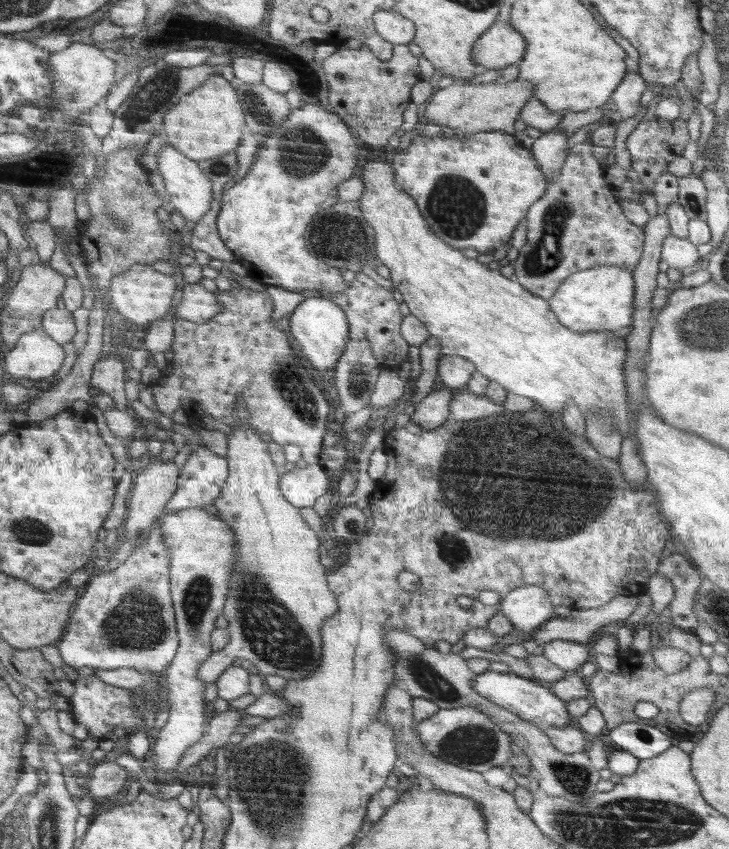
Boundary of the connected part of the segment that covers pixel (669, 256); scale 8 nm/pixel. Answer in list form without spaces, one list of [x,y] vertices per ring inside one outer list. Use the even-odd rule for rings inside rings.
[[[668,234],[662,242],[661,261],[673,269],[692,267],[700,258],[696,244],[692,244],[688,238],[678,238],[674,234]]]

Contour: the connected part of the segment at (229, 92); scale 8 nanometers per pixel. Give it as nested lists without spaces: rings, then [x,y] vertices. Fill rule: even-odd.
[[[222,76],[210,78],[202,88],[186,96],[186,100],[167,114],[165,126],[171,144],[198,162],[236,151],[244,129],[244,116],[238,98],[236,85]]]

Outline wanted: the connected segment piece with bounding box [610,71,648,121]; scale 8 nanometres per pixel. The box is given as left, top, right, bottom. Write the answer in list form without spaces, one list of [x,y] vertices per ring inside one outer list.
[[[631,71],[624,77],[614,95],[610,96],[614,108],[622,116],[622,121],[639,114],[640,97],[647,88],[648,85],[636,72]]]

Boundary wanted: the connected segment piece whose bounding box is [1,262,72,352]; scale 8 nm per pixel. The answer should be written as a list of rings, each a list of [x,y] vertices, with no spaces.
[[[44,262],[39,265],[28,265],[22,273],[20,282],[5,301],[5,308],[1,312],[3,344],[7,352],[17,348],[22,336],[43,327],[45,315],[58,308],[60,299],[63,298],[66,288],[72,281],[64,273],[53,268],[52,264]]]

